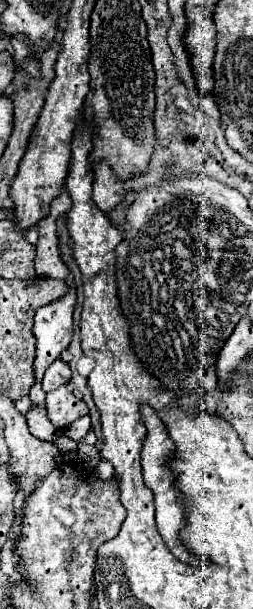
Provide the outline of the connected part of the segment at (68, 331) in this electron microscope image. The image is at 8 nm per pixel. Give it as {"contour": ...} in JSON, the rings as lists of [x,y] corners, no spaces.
{"contour":[[[69,288],[59,300],[41,306],[35,312],[35,338],[37,338],[37,356],[35,356],[35,376],[43,378],[47,366],[59,358],[59,354],[69,346],[73,336],[73,308],[75,308],[75,288]]]}

